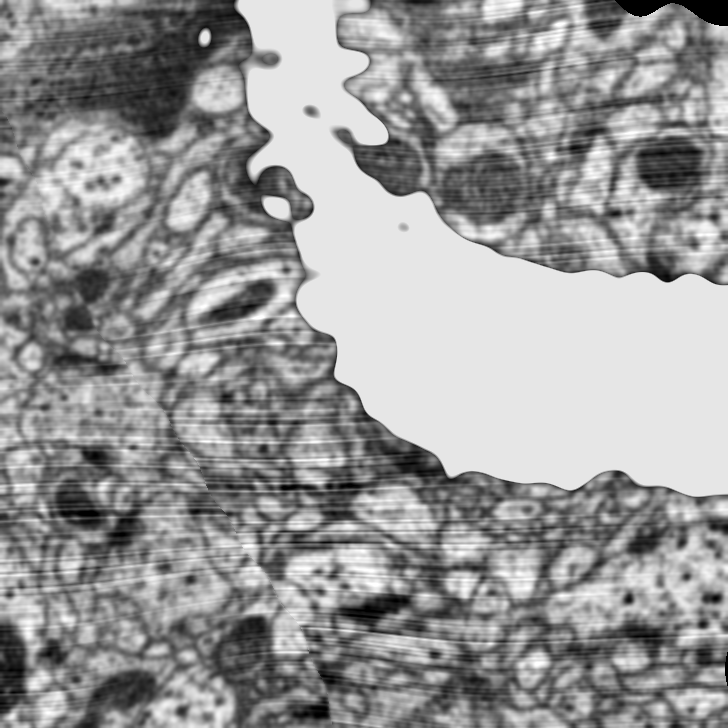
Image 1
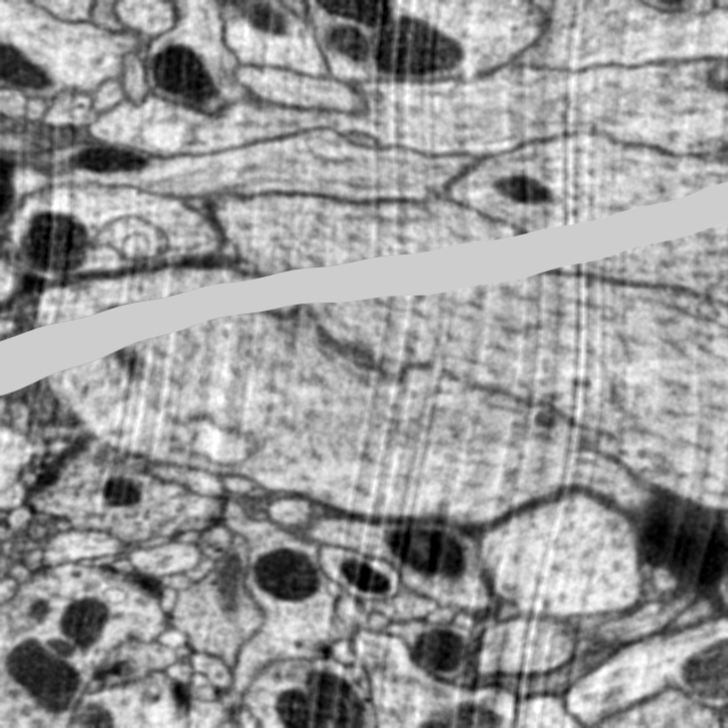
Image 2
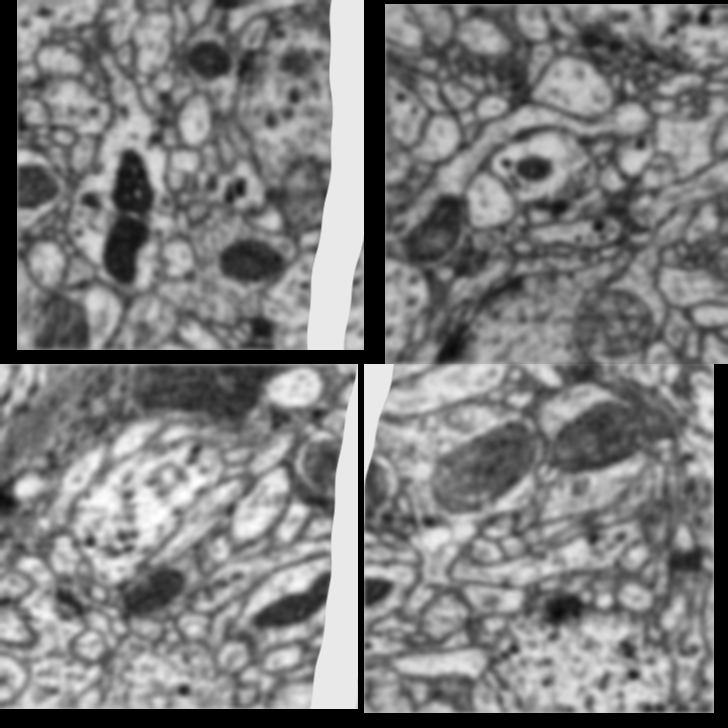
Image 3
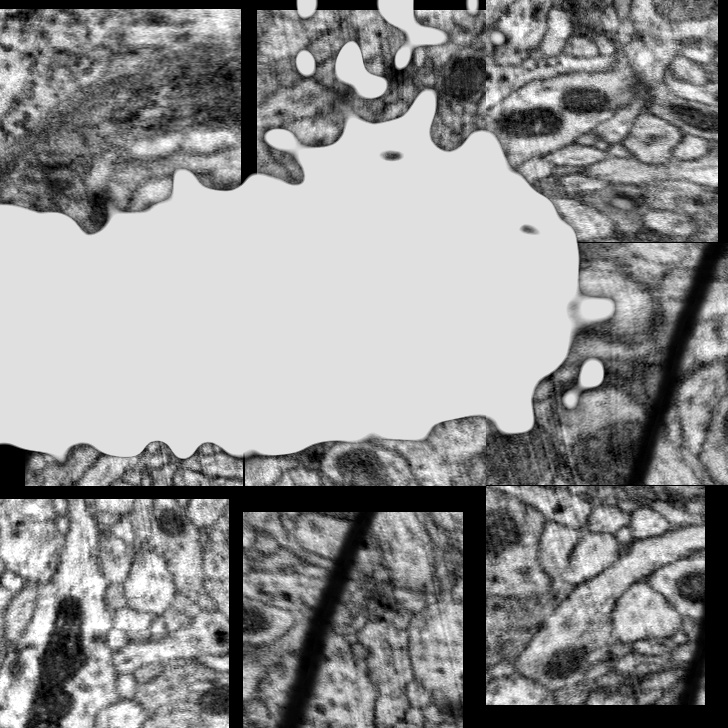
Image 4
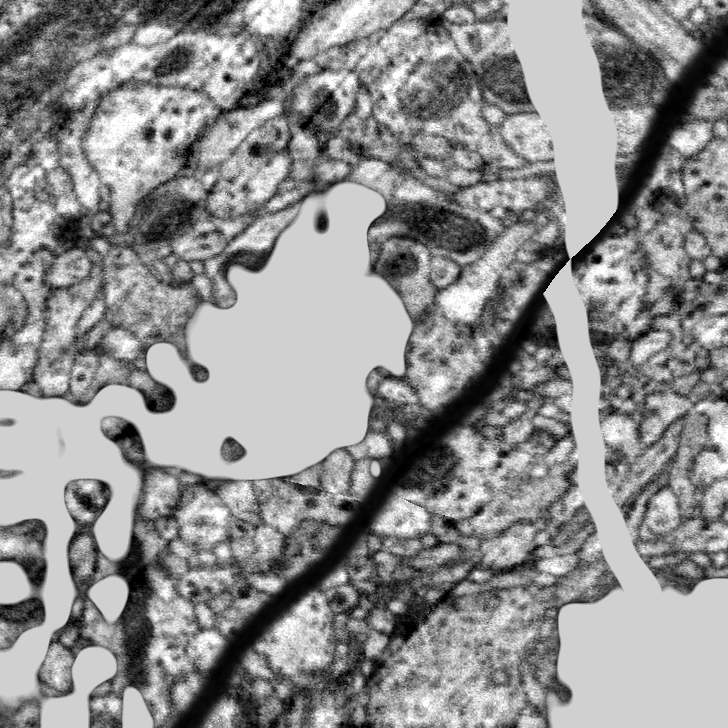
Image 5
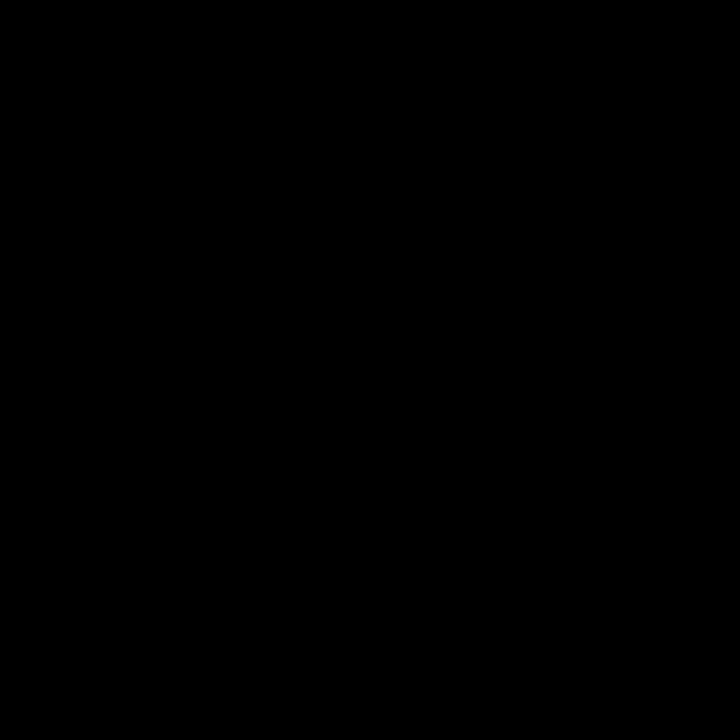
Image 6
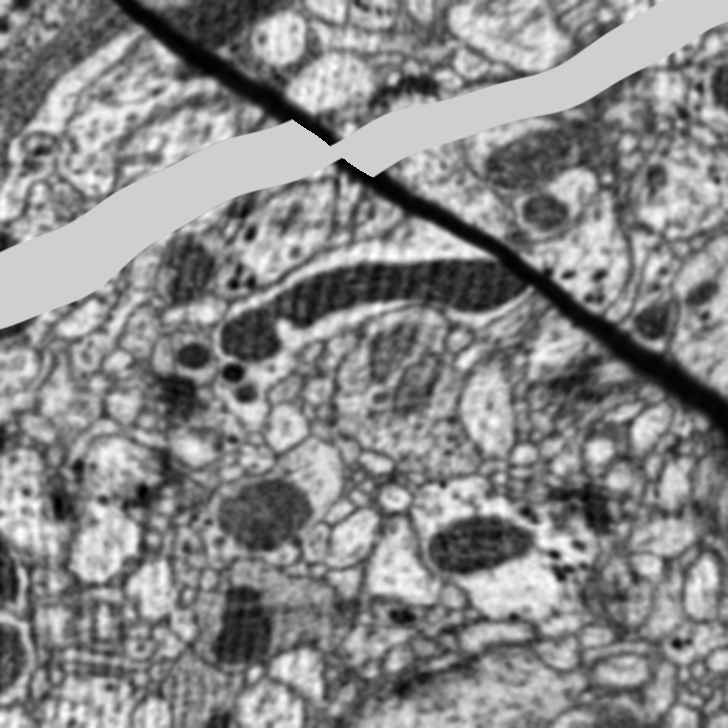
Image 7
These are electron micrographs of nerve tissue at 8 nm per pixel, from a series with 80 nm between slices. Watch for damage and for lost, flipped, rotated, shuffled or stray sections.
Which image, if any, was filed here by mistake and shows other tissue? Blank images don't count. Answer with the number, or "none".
2

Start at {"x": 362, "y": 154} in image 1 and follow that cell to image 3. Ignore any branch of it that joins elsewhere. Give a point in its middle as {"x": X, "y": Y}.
{"x": 466, "y": 468}

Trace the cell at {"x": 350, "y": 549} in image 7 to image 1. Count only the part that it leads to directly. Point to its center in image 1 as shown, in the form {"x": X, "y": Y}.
{"x": 258, "y": 576}

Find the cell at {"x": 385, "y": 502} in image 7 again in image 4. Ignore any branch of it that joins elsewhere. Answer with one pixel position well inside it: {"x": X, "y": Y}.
{"x": 649, "y": 525}

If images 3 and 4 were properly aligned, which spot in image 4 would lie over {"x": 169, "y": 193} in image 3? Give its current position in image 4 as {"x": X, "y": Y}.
{"x": 113, "y": 650}

